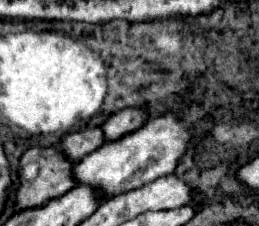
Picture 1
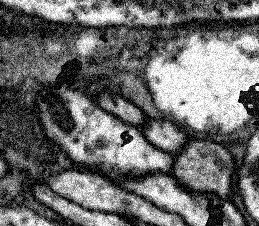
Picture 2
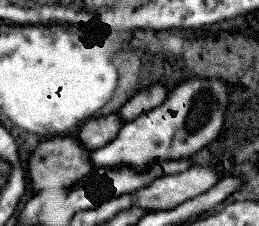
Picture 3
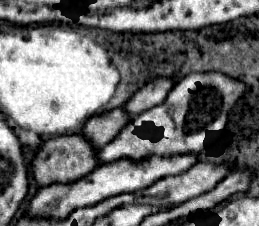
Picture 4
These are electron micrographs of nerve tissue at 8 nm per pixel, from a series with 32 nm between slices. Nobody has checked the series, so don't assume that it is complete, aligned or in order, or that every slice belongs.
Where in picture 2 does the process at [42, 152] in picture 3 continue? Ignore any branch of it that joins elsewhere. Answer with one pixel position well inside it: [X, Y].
[203, 165]

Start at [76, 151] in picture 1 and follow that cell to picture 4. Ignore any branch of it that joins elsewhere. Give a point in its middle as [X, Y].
[106, 127]

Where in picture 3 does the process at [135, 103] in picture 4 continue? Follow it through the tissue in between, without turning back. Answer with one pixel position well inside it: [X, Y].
[144, 102]

